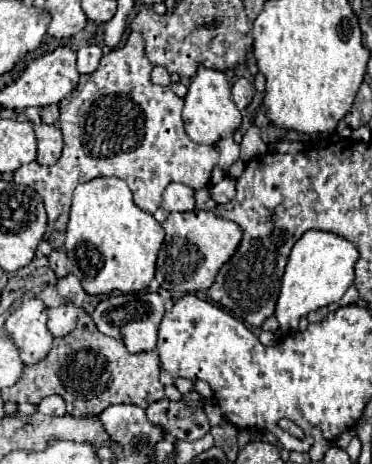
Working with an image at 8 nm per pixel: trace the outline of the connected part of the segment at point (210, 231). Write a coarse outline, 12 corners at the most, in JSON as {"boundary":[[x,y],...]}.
{"boundary":[[212,211],[170,213],[156,281],[206,291],[242,239]]}

